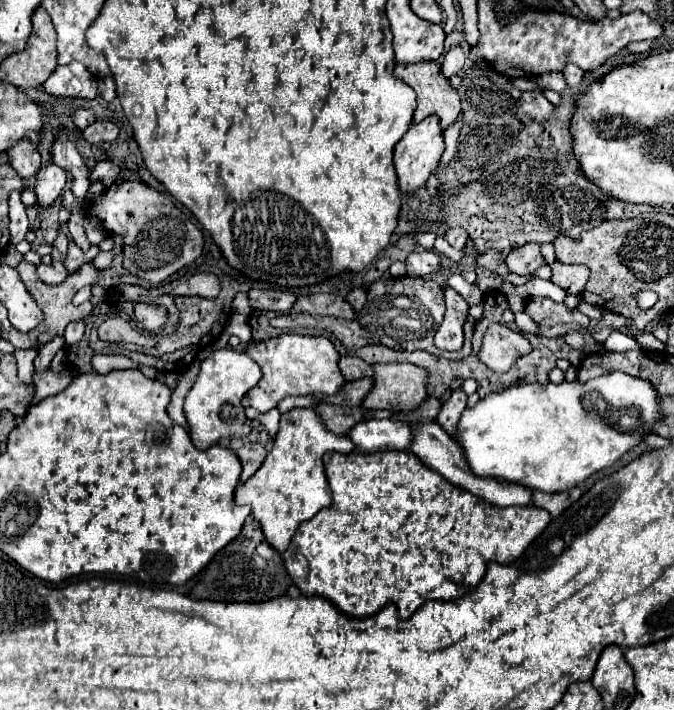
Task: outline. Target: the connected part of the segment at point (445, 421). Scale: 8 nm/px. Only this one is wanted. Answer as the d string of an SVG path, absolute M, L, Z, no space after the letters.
M456 389L452 393L452 397L448 399L448 403L442 405L440 409L440 415L438 415L438 425L448 431L448 433L454 433L456 431L456 425L458 425L458 419L462 415L462 411L466 409L466 399L468 395L462 391L462 389Z

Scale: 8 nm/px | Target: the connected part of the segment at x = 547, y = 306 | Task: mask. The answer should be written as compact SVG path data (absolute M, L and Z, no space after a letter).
M530 297L524 309L538 327L552 327L558 323L576 321L586 327L586 317L578 309L568 309L564 303L556 303L548 297Z

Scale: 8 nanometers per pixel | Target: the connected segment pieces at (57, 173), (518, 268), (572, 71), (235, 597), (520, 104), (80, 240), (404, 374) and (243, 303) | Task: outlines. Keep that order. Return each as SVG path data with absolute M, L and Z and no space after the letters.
M48 165L48 167L40 169L36 175L36 187L34 187L36 205L44 211L50 209L56 203L56 199L60 197L64 185L66 185L66 171L62 167Z
M528 243L524 247L516 247L506 257L506 267L516 275L532 275L538 267L544 265L544 257L540 253L538 243Z
M568 63L568 65L564 65L564 71L562 71L562 75L564 75L564 79L566 79L566 83L568 83L570 87L580 87L584 71L582 71L580 67L576 67L576 65Z
M248 517L240 535L232 543L228 543L206 567L202 579L192 589L192 597L226 601L226 603L234 603L234 601L260 603L286 595L290 585L292 581L284 569L282 555L268 545L260 523Z
M522 91L522 97L516 99L514 113L522 123L552 119L554 105L540 91Z
M72 215L68 219L68 231L70 231L70 237L74 239L74 243L82 249L82 251L88 251L88 239L86 239L86 233L84 233L84 225L82 225L84 217L80 215Z
M412 363L374 365L374 389L364 399L366 409L410 411L426 399L428 373Z
M238 293L236 299L234 299L234 303L232 303L232 307L234 307L236 313L244 313L244 315L250 315L252 313L252 307L248 305L246 293Z

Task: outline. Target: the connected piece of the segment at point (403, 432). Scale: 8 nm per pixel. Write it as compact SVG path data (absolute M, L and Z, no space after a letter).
M370 419L364 423L358 423L350 431L350 439L356 447L376 453L376 451L388 451L388 449L408 449L412 445L414 427L412 423L392 421L392 419Z

